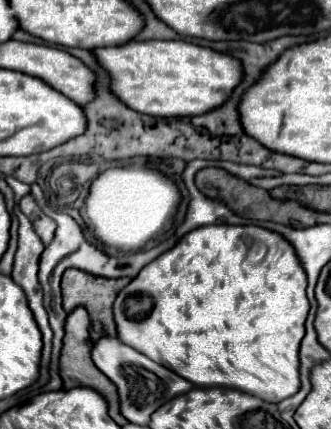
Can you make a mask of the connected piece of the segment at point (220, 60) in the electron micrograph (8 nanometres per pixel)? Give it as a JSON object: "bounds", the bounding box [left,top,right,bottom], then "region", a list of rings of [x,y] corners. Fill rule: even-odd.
{"bounds":[94,41,244,117],"region":[[[128,41],[120,47],[96,49],[94,53],[110,73],[114,95],[130,109],[154,117],[204,115],[204,111],[226,103],[244,79],[242,61],[234,55],[188,41]]]}

